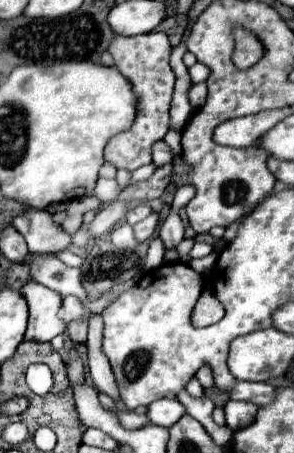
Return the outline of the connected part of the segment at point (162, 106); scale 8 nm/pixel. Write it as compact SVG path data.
M145 33L135 37L115 35L109 47L109 53L115 59L115 67L131 83L137 97L137 115L133 125L127 131L117 133L105 147L105 161L117 169L139 169L151 163L151 145L165 137L169 131L169 103L173 93L173 71L169 67L171 45L165 33Z

